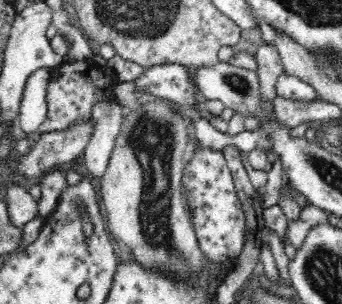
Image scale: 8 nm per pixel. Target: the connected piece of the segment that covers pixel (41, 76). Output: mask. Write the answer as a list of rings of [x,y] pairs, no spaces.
[[[38,69],[28,78],[19,106],[20,126],[26,134],[39,131],[48,117],[48,82],[51,70]]]

